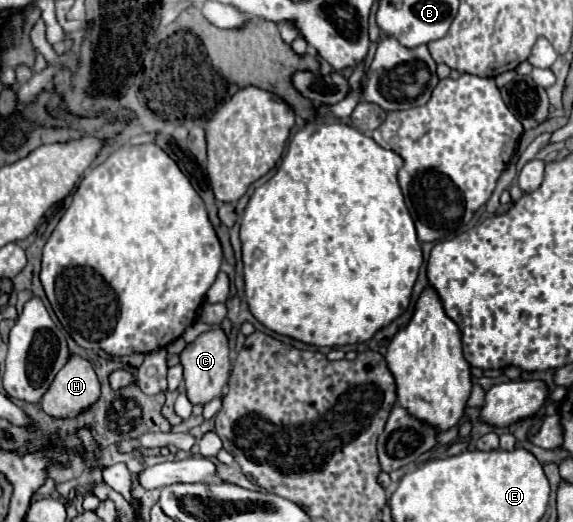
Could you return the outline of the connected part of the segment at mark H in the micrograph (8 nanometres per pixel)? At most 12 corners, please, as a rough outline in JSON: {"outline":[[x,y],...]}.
{"outline":[[71,354],[41,406],[75,416],[99,396],[89,360]]}

